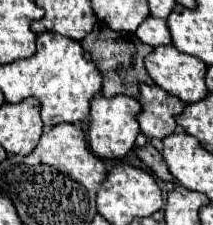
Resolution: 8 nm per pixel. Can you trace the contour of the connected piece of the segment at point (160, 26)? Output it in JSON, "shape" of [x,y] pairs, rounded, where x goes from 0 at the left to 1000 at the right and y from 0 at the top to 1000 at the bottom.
{"shape":[[[690,71],[662,116],[643,124],[643,169],[700,204],[746,204],[746,196],[803,196],[803,160],[793,160],[793,133],[784,133],[784,107],[775,89],[756,80],[718,80],[718,71]]]}

